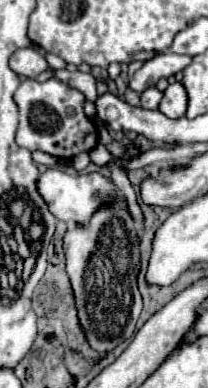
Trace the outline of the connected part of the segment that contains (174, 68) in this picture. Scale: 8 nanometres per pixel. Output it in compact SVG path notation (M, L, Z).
M174 52L156 54L154 58L150 58L142 64L142 68L132 76L132 80L128 84L134 92L144 92L146 88L154 86L160 78L168 78L168 76L174 76L176 72L184 70L190 62L192 62L190 56L182 56L182 54L174 54Z

